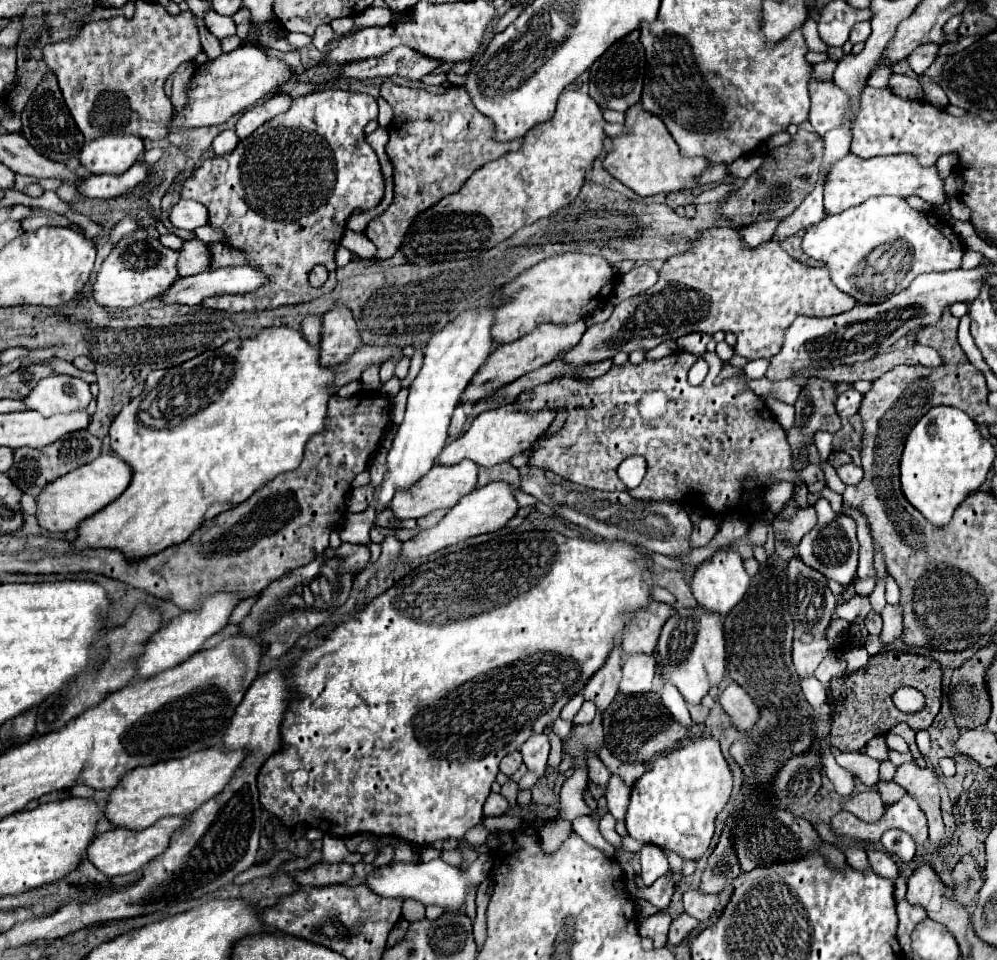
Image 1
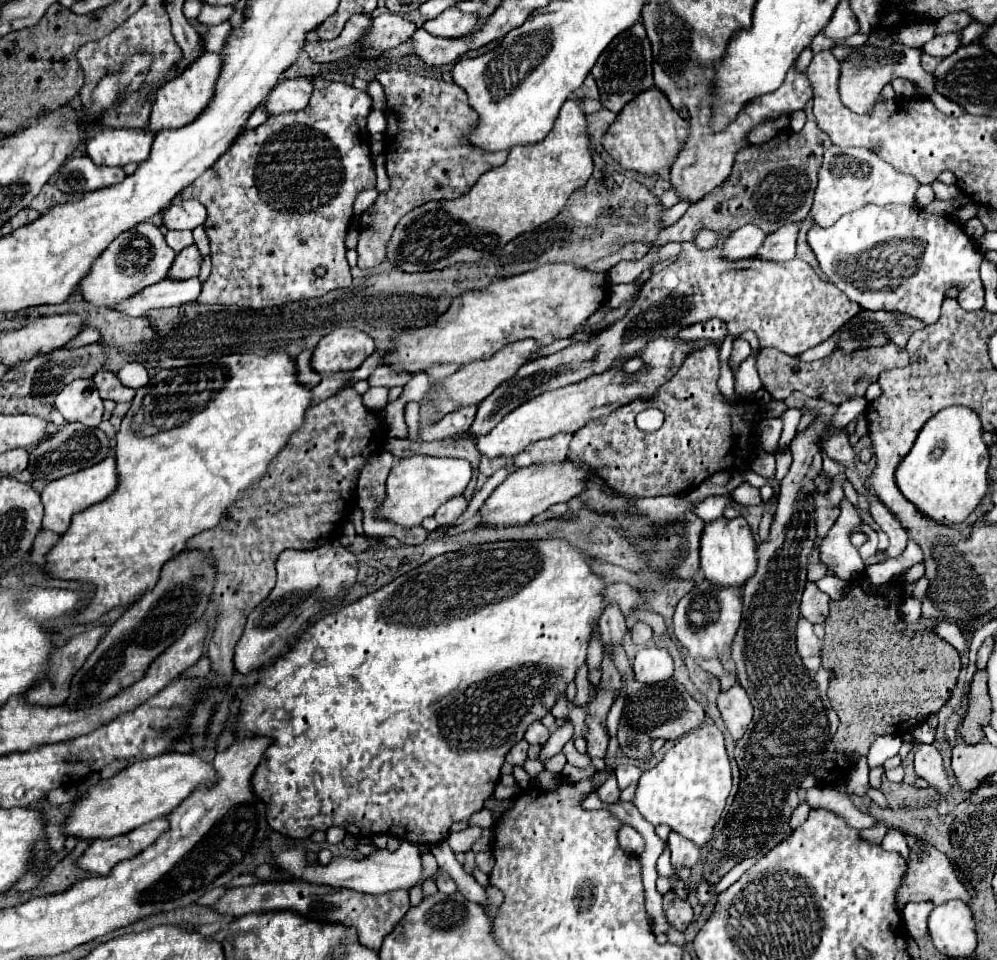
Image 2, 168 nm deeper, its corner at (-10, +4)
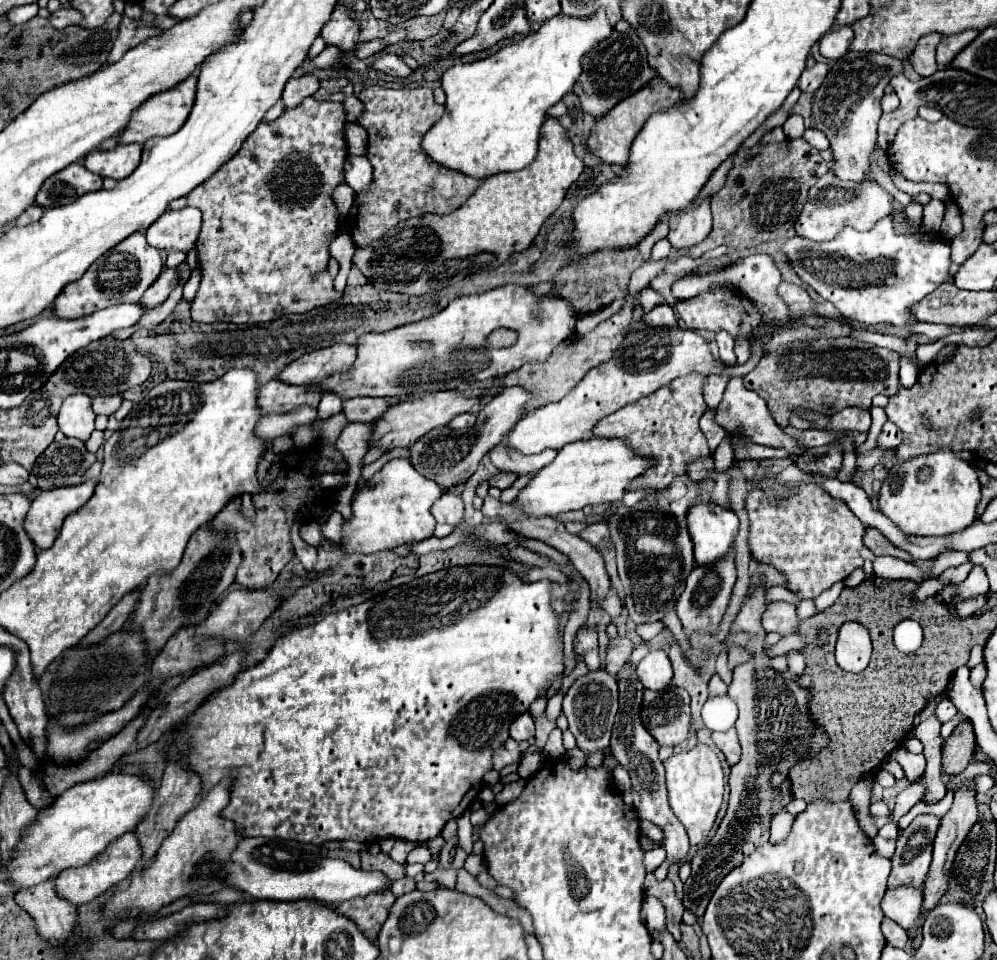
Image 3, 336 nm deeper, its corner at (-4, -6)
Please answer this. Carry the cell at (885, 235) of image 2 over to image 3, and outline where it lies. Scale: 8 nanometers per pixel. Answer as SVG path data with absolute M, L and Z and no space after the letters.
M883 217L871 231L847 231L839 233L839 239L817 243L807 241L803 237L787 239L779 251L787 257L793 273L801 277L809 287L813 287L823 299L831 301L845 319L853 319L865 325L877 325L877 323L891 323L891 325L913 325L917 323L911 319L909 309L913 303L923 299L937 289L941 283L953 283L953 277L949 277L951 267L951 247L947 243L929 243L921 241L913 235L903 235L893 229L893 219Z

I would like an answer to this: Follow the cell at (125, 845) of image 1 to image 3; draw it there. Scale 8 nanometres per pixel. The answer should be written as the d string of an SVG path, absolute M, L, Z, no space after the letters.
M125 833L119 839L115 839L111 845L107 845L105 851L97 855L95 859L91 859L87 865L59 873L55 877L55 891L69 903L75 903L75 905L89 903L95 897L99 897L101 893L105 893L107 889L115 887L119 881L123 881L139 865L139 861L141 861L141 847L139 847L137 835Z

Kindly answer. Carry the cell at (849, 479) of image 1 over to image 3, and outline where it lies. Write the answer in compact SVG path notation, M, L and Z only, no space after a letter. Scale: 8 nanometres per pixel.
M731 377L723 395L723 401L719 403L717 409L713 409L713 419L717 425L721 425L727 433L731 435L741 435L745 439L749 439L751 443L759 443L759 445L769 445L769 447L783 447L785 451L789 451L791 455L803 455L805 451L795 443L795 439L787 437L783 433L783 429L779 425L775 425L773 417L767 413L767 405L765 401L755 395L753 391L745 389L743 385L743 377Z

